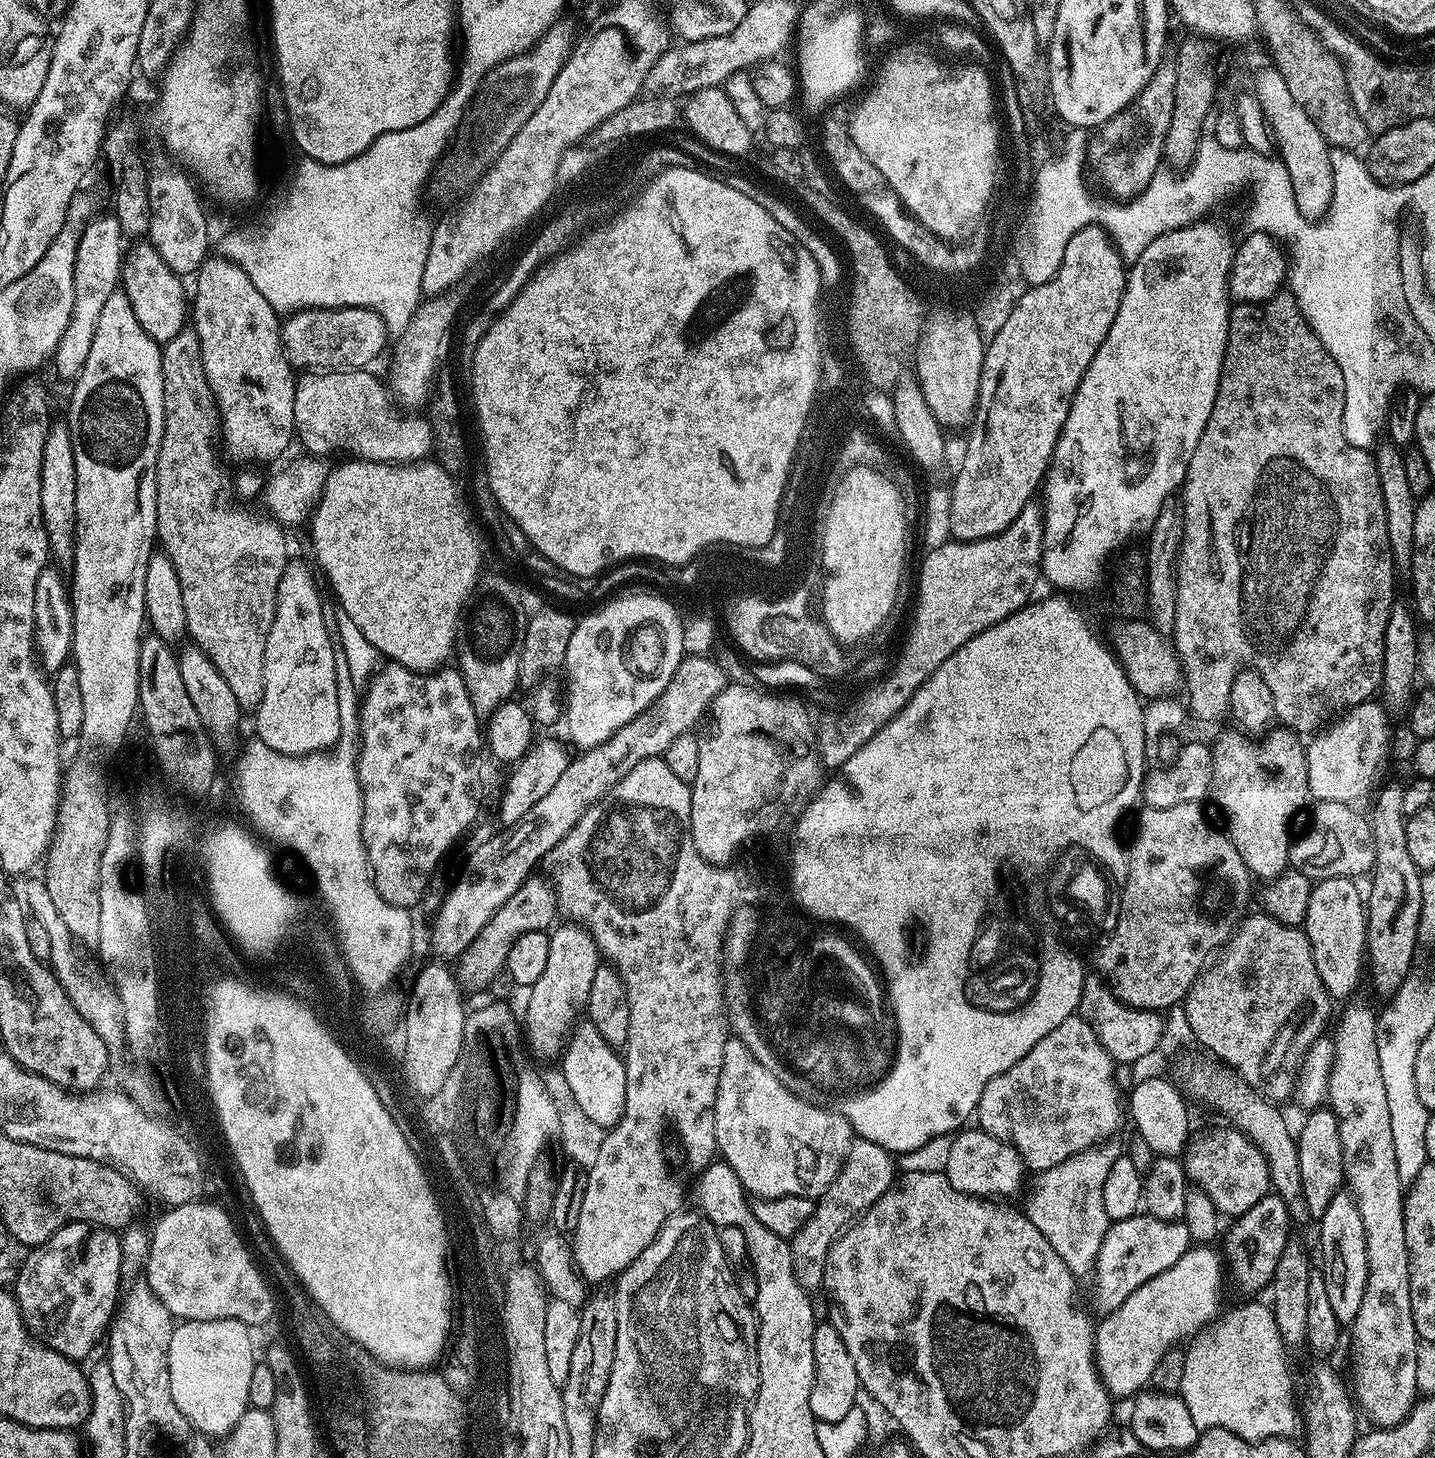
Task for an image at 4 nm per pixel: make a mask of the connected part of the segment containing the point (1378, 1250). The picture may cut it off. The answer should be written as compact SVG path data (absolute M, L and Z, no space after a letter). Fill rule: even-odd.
M1368 1004L1345 1006L1334 1032L1336 1049L1329 1074L1326 1104L1338 1118L1346 1188L1358 1206L1358 1214L1362 1214L1362 1227L1366 1229L1366 1294L1362 1296L1358 1318L1354 1318L1350 1325L1353 1364L1351 1383L1354 1385L1354 1400L1359 1411L1363 1415L1365 1412L1373 1420L1373 1425L1392 1428L1412 1413L1412 1405L1418 1399L1418 1337L1414 1330L1414 1314L1410 1314L1410 1258L1406 1250L1404 1225L1406 1188L1398 1174L1398 1158L1394 1158L1394 1133L1390 1131L1390 1102L1386 1102L1386 1085L1382 1082L1382 1070L1378 1067L1377 1015L1377 1009L1372 1009Z

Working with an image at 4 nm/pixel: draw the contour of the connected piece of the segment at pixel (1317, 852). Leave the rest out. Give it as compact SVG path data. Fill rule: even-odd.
M1319 801L1312 812L1312 825L1293 839L1288 846L1288 863L1310 881L1326 878L1367 877L1376 865L1374 834L1369 817L1355 812L1355 807L1346 802Z

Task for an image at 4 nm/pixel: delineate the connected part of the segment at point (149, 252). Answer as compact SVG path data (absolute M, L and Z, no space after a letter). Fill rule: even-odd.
M147 242L133 244L136 245L133 248L131 245L125 251L124 262L120 265L120 284L130 298L130 306L134 306L134 318L138 318L138 326L142 326L150 338L163 346L185 331L190 320L190 296L184 293L185 281L172 272L162 258L158 258L158 250L154 250Z

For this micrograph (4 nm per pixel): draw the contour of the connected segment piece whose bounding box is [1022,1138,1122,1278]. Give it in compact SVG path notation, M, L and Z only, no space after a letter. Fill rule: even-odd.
M1116 1138L1101 1140L1099 1144L1066 1158L1066 1162L1058 1162L1058 1166L1050 1166L1050 1170L1037 1172L1031 1177L1032 1185L1028 1188L1028 1201L1022 1204L1030 1222L1042 1230L1046 1242L1054 1246L1058 1258L1066 1262L1066 1266L1072 1271L1072 1275L1077 1278L1087 1277L1093 1271L1096 1263L1096 1255L1102 1244L1102 1238L1108 1232L1109 1218L1106 1214L1106 1205L1102 1202L1102 1185L1106 1183L1106 1178L1110 1175L1110 1166L1118 1162L1122 1154L1122 1144Z

